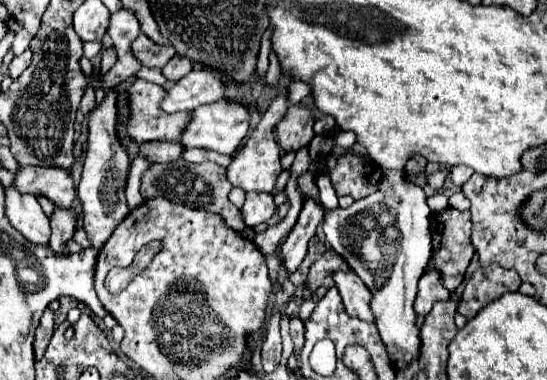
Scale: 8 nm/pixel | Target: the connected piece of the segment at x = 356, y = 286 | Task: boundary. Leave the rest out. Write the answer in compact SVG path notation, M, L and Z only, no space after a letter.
M343 271L335 273L333 279L343 297L345 311L351 317L357 317L357 319L363 319L363 321L375 325L373 311L369 307L371 295L369 295L369 289L365 287L365 283L361 283L361 279L355 273L343 273Z

